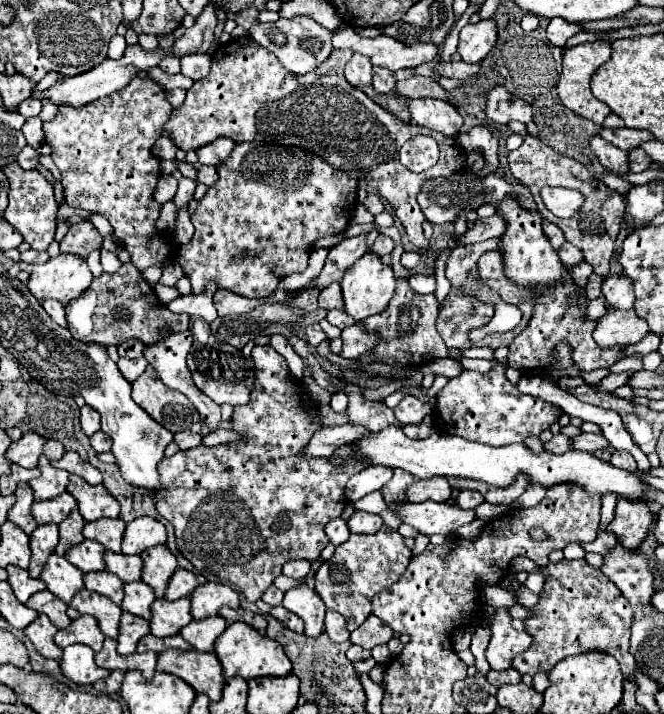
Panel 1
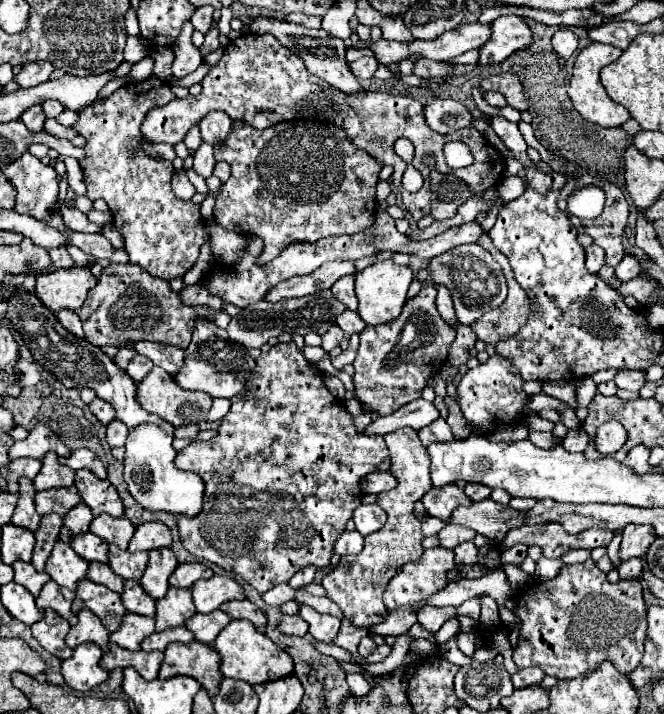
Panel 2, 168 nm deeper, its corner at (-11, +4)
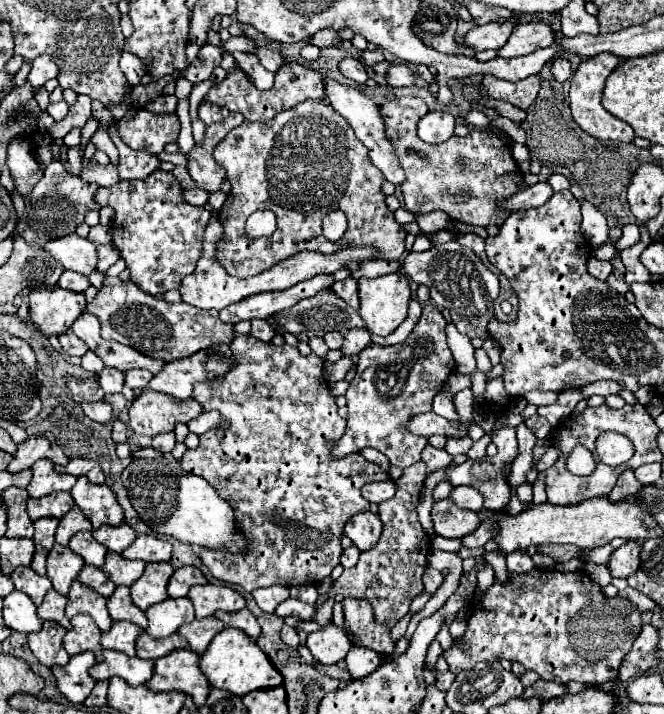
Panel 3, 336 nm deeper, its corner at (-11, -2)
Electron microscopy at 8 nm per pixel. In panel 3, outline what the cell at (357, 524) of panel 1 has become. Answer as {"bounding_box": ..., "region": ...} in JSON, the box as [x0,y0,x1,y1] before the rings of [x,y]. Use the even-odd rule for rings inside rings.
{"bounding_box":[344,512,382,550],"region":[[[360,512],[346,522],[344,534],[352,540],[354,546],[358,546],[360,550],[368,550],[378,542],[382,534],[382,522],[374,512]]]}

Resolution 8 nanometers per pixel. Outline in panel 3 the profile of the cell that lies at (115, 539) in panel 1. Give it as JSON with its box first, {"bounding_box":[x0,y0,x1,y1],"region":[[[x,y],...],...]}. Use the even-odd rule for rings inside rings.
{"bounding_box":[92,524,136,554],"region":[[[126,524],[122,526],[100,526],[98,530],[92,532],[94,540],[98,540],[102,546],[106,546],[108,550],[122,554],[122,550],[126,550],[134,540],[136,540],[136,532],[132,528],[128,528]]]}

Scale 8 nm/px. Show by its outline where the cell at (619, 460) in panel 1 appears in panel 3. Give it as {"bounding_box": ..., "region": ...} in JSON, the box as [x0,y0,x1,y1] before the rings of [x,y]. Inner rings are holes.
{"bounding_box":[608,468,640,502],"region":[[[626,468],[626,470],[620,474],[620,478],[618,478],[618,482],[616,482],[616,486],[612,488],[612,492],[610,492],[608,498],[610,498],[610,502],[622,502],[626,496],[636,494],[638,488],[640,488],[640,482],[636,482],[634,470],[632,470],[632,468]]]}

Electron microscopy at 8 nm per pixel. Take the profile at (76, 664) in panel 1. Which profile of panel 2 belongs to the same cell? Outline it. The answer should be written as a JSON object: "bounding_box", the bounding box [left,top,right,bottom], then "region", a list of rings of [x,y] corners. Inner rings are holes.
{"bounding_box":[60,644,108,692],"region":[[[80,644],[74,654],[62,662],[60,672],[64,676],[64,682],[78,692],[96,688],[108,678],[108,672],[98,664],[100,658],[102,650],[96,648],[96,644]]]}

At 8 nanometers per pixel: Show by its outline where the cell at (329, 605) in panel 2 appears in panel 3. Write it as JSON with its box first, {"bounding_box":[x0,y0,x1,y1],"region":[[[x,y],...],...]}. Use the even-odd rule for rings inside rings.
{"bounding_box":[276,598,316,620],"region":[[[288,598],[284,600],[278,608],[276,608],[276,614],[286,618],[286,616],[294,616],[294,618],[300,618],[300,620],[312,620],[314,618],[314,612],[316,608],[314,606],[308,606],[300,600],[294,600],[294,598]]]}

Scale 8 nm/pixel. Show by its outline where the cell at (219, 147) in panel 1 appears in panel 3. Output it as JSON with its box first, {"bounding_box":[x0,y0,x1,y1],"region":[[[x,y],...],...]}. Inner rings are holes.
{"bounding_box":[198,104,228,126],"region":[[[200,104],[198,116],[200,116],[200,120],[206,122],[206,126],[210,126],[212,122],[220,122],[220,120],[228,118],[228,110],[220,108],[220,106],[212,106],[212,104]]]}

